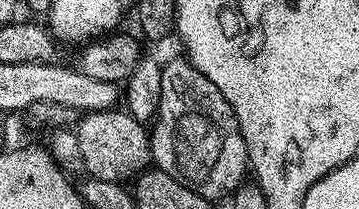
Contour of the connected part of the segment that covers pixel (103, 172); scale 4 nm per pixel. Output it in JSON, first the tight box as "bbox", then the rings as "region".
{"bbox":[75,109,150,182],"region":[[[124,109],[98,110],[86,113],[82,118],[76,123],[75,133],[79,140],[79,152],[83,156],[84,173],[88,177],[121,182],[132,179],[150,165],[146,127]]]}

